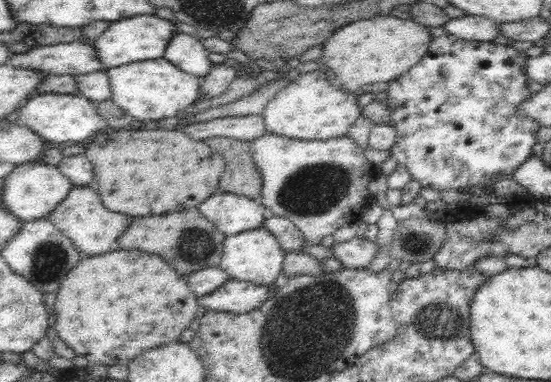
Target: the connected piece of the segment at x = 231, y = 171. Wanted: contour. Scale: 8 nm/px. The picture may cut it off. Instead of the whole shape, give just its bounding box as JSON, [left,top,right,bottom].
[204,137,263,201]

